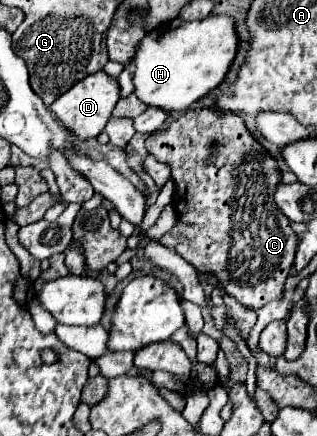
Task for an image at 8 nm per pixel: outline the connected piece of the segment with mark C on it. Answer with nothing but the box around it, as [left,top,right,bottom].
[145,108,297,310]

